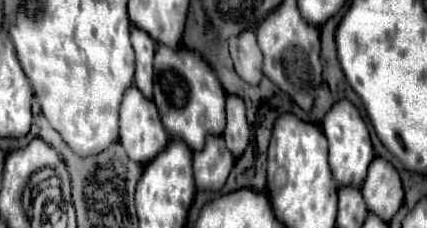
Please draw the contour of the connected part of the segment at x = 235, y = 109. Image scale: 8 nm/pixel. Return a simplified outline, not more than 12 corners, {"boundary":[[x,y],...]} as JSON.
{"boundary":[[227,96],[223,138],[235,158],[251,138],[245,104]]}

